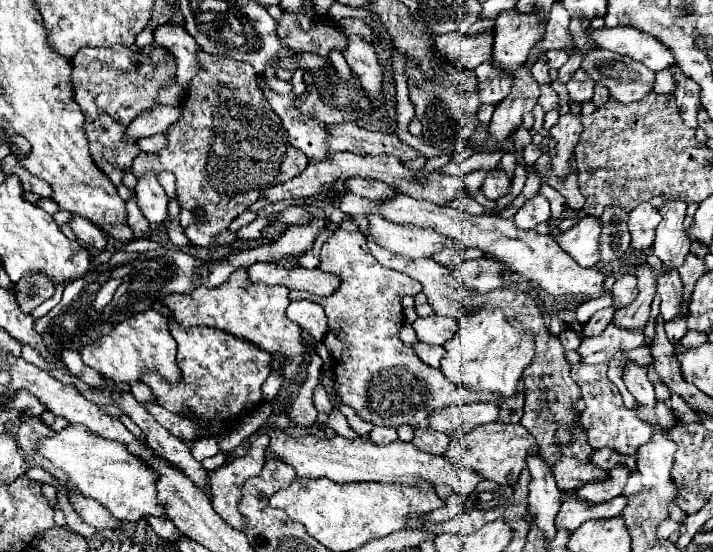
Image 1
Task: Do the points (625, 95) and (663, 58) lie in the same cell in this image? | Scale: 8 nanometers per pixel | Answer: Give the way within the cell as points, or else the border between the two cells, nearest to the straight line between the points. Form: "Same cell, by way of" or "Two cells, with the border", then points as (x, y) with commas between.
Two cells, with the border (597, 47), (629, 56), (632, 60), (641, 62), (644, 66), (657, 73)

